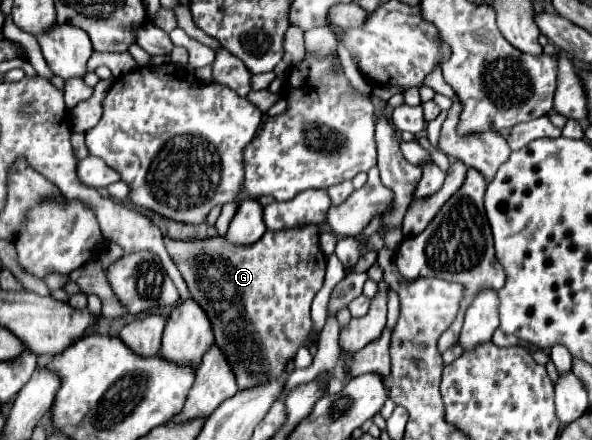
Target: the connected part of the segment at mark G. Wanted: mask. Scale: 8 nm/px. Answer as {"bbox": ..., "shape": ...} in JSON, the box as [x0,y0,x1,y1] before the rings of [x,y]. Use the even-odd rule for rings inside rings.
{"bbox":[164,226,326,390],"shape":[[[306,226],[302,230],[282,230],[282,234],[266,230],[266,234],[254,242],[254,246],[234,246],[226,242],[226,236],[204,240],[164,238],[164,246],[186,280],[192,298],[202,306],[212,324],[214,344],[224,352],[228,364],[232,366],[238,390],[280,380],[286,362],[296,356],[298,348],[310,348],[318,342],[310,318],[310,304],[324,284],[326,270],[326,256],[320,250],[318,236],[318,226]]]}

